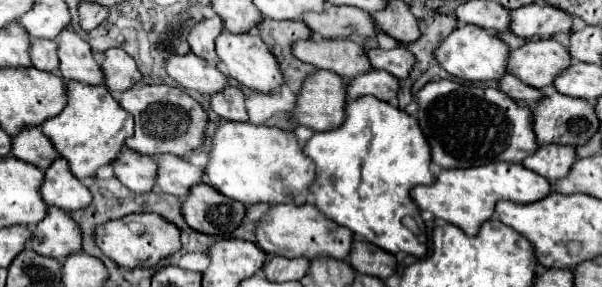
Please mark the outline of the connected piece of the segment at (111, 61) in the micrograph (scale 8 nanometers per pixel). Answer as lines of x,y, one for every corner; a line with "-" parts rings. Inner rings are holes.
110,48
104,52
104,58
100,60
100,70
104,74
104,86
108,90
122,92
142,80
142,74
138,72
134,60
120,48

